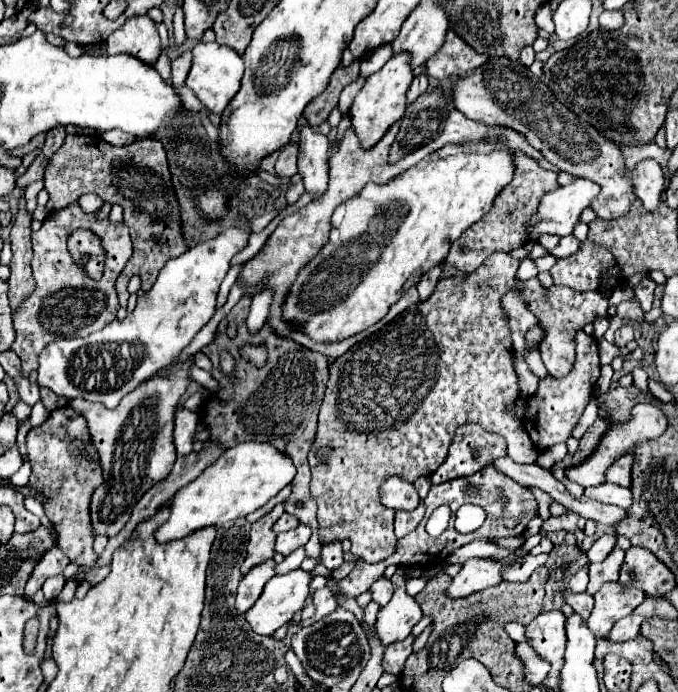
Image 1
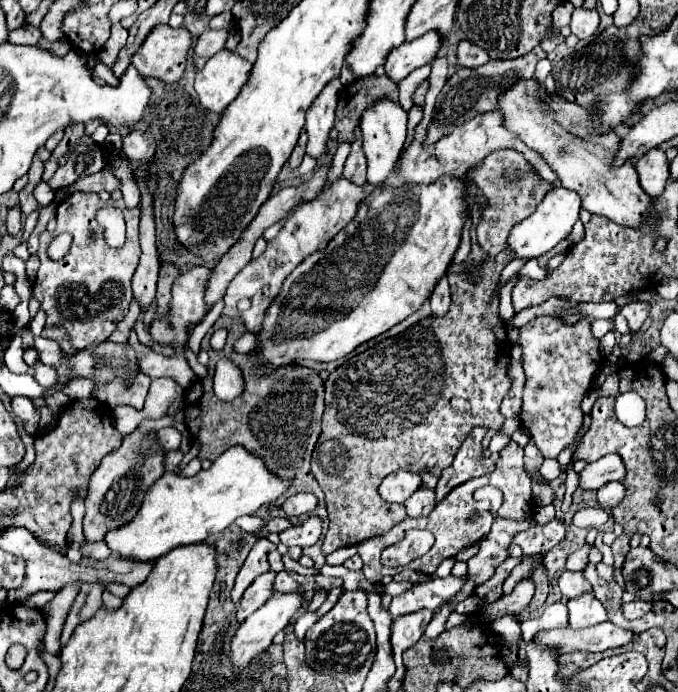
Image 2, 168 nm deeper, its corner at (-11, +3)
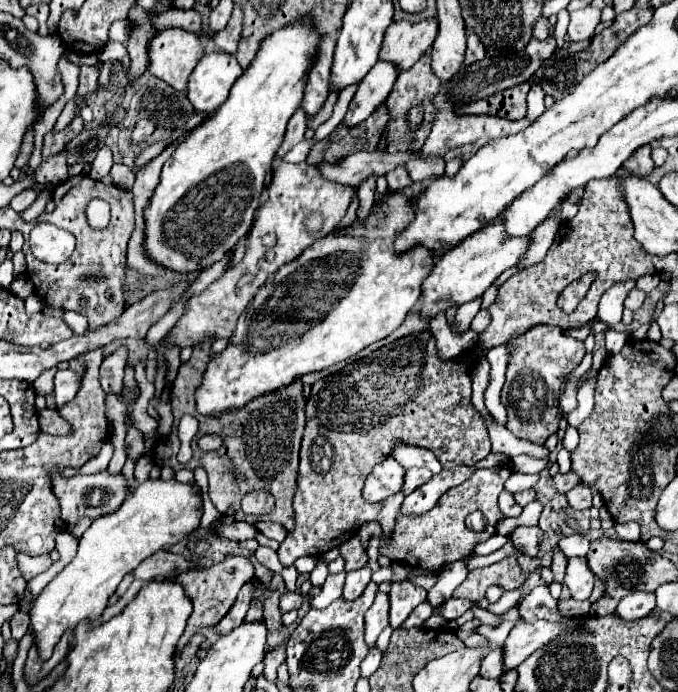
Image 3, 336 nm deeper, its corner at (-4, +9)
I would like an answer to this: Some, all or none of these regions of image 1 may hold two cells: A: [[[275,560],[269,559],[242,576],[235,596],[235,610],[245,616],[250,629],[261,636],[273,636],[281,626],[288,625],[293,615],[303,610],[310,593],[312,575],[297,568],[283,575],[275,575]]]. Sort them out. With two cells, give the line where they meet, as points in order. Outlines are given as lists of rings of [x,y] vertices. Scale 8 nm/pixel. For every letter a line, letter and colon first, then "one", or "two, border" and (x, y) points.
A: two, border (274, 574), (266, 582), (260, 594), (244, 614)

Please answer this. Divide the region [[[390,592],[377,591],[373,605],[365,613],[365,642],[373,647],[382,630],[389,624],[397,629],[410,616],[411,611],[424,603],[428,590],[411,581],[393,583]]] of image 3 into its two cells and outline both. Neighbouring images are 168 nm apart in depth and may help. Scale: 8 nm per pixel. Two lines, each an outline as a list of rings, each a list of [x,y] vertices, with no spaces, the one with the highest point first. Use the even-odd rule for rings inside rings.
[[[411,581],[393,583],[390,590],[389,624],[391,628],[397,629],[402,627],[418,604],[426,601],[428,590]]]
[[[377,591],[373,605],[365,613],[365,642],[373,647],[382,630],[389,625],[390,599],[388,594]]]

